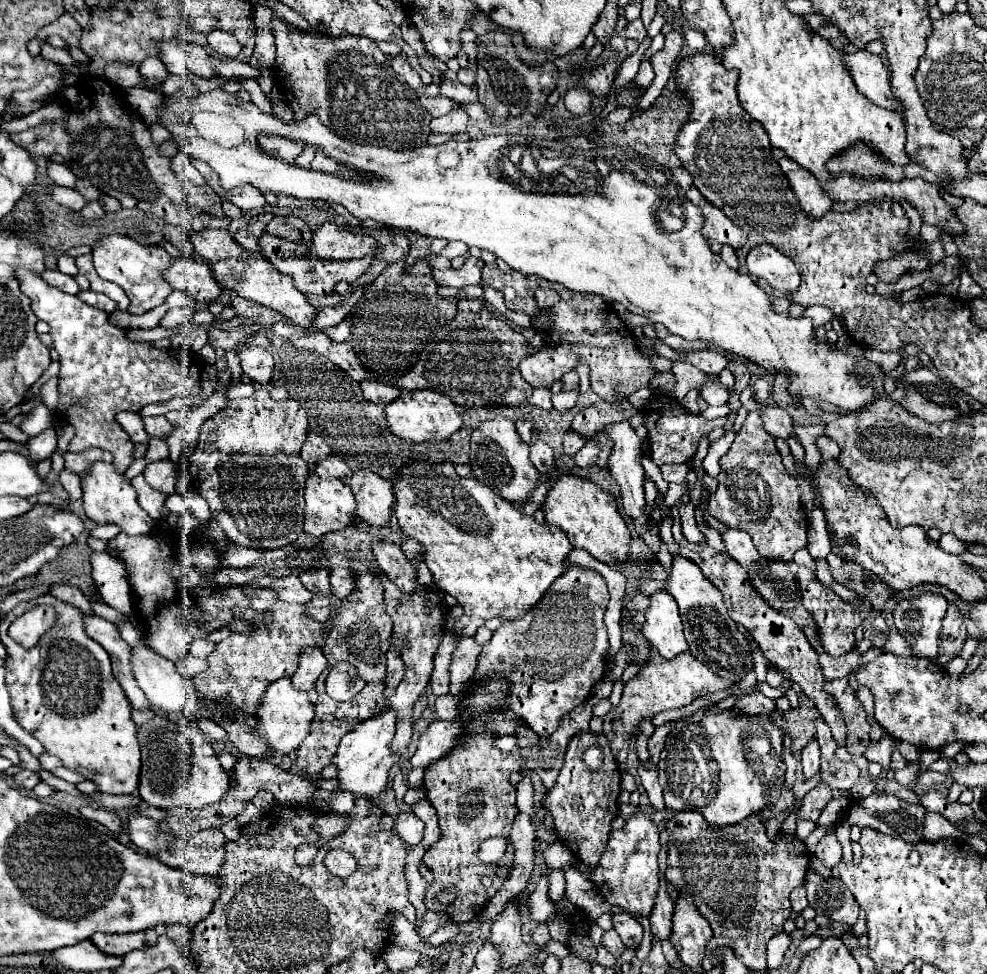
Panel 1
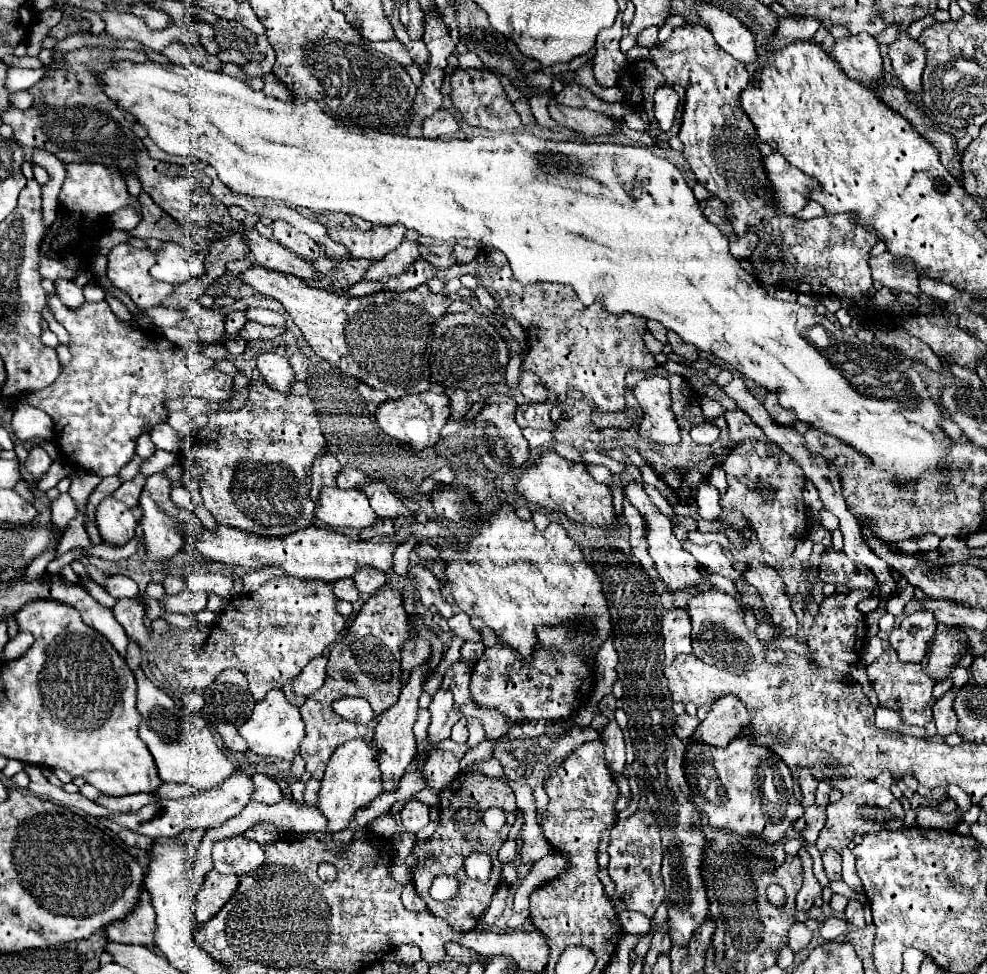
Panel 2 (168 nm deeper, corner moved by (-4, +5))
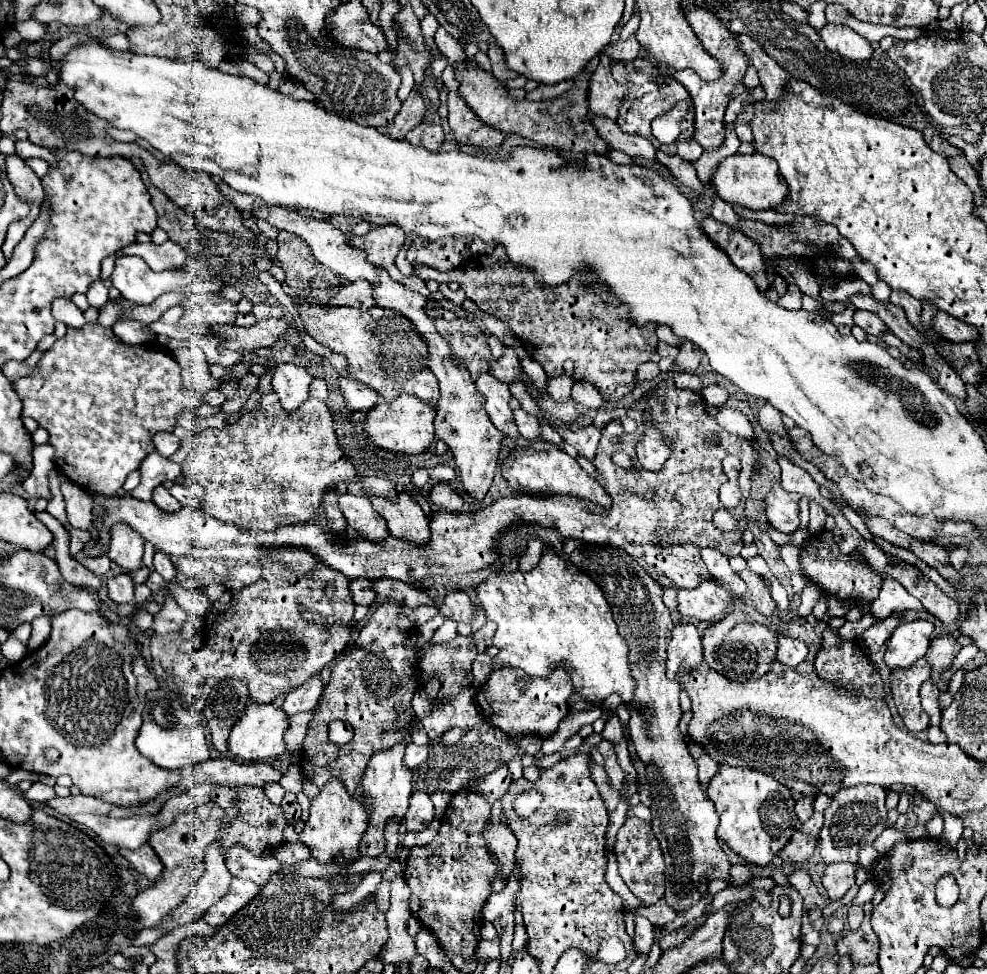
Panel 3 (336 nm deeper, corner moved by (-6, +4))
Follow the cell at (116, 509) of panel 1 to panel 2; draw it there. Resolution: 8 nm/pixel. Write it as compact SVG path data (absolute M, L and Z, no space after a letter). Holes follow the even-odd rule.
M109 496L97 508L97 526L105 544L123 546L133 540L137 520L131 514L129 506Z

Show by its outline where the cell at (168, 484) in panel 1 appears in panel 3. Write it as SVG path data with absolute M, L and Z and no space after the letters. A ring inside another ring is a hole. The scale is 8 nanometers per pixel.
M159 485L157 489L153 489L153 503L155 503L159 509L167 511L167 513L175 513L175 511L181 509L181 503L179 503L163 485Z

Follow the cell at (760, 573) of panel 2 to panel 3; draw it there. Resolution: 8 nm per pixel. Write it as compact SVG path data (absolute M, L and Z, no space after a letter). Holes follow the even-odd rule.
M775 629L775 635L777 635L777 659L783 665L795 667L795 665L799 665L807 657L809 649L807 649L805 641L793 639L789 633L779 631L779 629Z

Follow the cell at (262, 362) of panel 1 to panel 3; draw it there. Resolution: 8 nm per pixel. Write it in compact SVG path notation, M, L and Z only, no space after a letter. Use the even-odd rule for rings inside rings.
M279 363L273 371L271 385L279 395L281 405L287 411L293 411L309 397L311 381L313 377L303 367L297 367L291 363Z

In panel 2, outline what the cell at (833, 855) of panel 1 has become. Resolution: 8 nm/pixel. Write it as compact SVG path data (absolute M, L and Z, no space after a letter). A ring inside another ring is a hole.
M827 852L823 854L823 866L825 866L825 874L829 880L841 880L841 856L835 852Z

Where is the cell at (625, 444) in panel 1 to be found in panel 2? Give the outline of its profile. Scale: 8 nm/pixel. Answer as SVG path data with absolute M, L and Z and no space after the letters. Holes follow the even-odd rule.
M627 466L627 472L633 476L635 482L625 486L625 494L627 494L627 498L631 500L631 504L633 504L633 506L645 516L645 520L647 520L647 530L649 530L649 534L647 534L649 554L653 556L653 560L655 560L655 564L657 564L657 572L659 572L661 580L667 584L667 588L669 588L671 592L685 590L685 588L689 588L689 586L699 586L699 584L703 582L703 576L699 574L699 562L697 562L695 556L691 556L691 554L681 546L681 542L673 536L669 518L663 516L663 514L659 512L659 508L649 500L647 492L645 492L643 486L641 486L641 474L639 474L637 466Z

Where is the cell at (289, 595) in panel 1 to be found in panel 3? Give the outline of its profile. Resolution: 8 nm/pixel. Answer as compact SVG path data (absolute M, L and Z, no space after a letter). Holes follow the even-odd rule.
M241 565L241 567L233 567L227 575L225 575L225 585L233 591L245 589L247 585L259 581L261 577L261 569L253 567L253 565Z

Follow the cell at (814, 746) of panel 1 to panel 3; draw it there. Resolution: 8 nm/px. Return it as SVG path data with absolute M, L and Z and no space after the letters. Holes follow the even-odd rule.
M799 795L795 803L795 813L801 823L805 823L813 815L813 801L815 801L815 795Z

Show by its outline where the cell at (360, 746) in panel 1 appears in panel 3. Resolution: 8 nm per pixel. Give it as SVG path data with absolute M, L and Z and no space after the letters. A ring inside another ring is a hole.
M331 779L321 789L321 793L311 801L309 821L299 833L299 839L313 849L313 857L319 863L331 863L331 859L339 853L343 853L345 859L349 861L359 857L357 847L363 831L369 825L369 811L365 811L365 805L361 803L361 799L363 799L361 793L345 791L345 785L341 783L341 779Z

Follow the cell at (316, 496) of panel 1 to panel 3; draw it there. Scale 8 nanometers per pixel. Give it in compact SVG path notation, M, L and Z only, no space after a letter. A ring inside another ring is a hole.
M341 493L339 495L339 509L341 509L347 525L357 529L357 533L361 533L365 539L381 541L389 535L385 519L373 509L373 505L367 497Z

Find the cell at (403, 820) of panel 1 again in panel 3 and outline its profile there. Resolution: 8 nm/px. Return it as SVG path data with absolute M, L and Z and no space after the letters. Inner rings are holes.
M413 791L409 811L405 815L407 831L423 831L433 821L433 803L427 793Z

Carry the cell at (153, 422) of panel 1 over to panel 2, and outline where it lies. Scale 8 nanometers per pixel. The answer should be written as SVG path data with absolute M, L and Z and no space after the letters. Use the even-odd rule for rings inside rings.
M161 422L151 430L151 442L159 450L167 450L167 452L175 454L183 446L183 436L179 432L175 432L167 422Z

